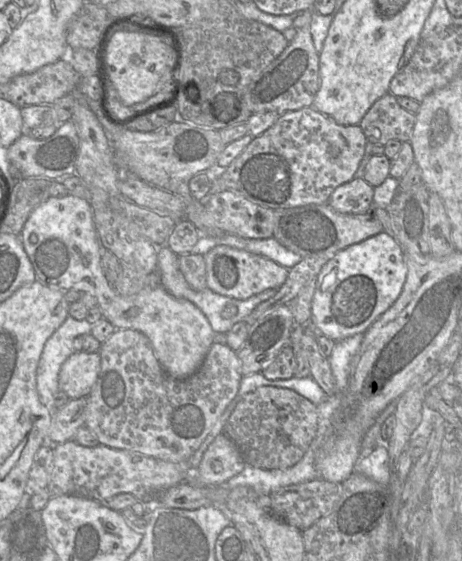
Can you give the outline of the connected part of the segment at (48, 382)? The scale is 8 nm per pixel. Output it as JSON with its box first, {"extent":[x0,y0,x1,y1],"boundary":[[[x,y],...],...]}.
{"extent":[37,315,92,414],"boundary":[[[70,315],[62,323],[62,325],[53,333],[53,335],[45,343],[41,358],[37,368],[37,392],[40,401],[48,409],[50,414],[53,407],[55,395],[60,392],[58,384],[58,376],[62,364],[75,352],[73,347],[74,339],[80,335],[91,334],[92,325],[86,320],[76,320]]]}

